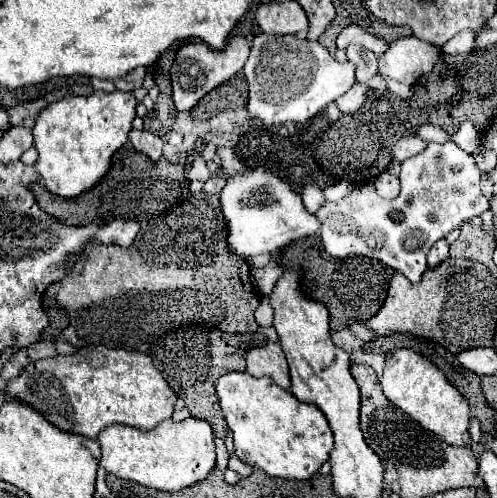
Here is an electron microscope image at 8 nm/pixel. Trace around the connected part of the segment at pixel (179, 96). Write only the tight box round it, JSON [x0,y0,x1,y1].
[171,36,249,112]

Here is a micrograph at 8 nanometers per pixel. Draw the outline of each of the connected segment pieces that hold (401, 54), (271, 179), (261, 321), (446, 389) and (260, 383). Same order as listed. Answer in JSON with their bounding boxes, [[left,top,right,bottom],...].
[[379,36,439,84],[221,168,321,260],[255,296,273,326],[379,348,471,446],[217,372,333,480]]

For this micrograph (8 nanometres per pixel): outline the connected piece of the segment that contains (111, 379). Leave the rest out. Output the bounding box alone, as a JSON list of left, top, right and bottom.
[5,344,177,440]

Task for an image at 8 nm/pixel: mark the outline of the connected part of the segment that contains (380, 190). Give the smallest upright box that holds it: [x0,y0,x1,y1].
[373,172,399,200]

